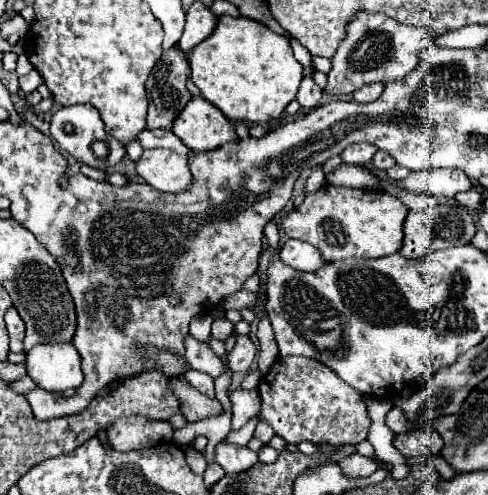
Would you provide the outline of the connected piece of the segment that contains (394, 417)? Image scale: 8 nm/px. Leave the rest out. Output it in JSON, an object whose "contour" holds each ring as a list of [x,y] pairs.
{"contour":[[[392,408],[392,410],[388,412],[388,416],[386,416],[386,426],[388,426],[392,432],[396,432],[396,434],[406,432],[408,424],[406,424],[406,418],[404,418],[404,414],[402,414],[400,408]]]}

